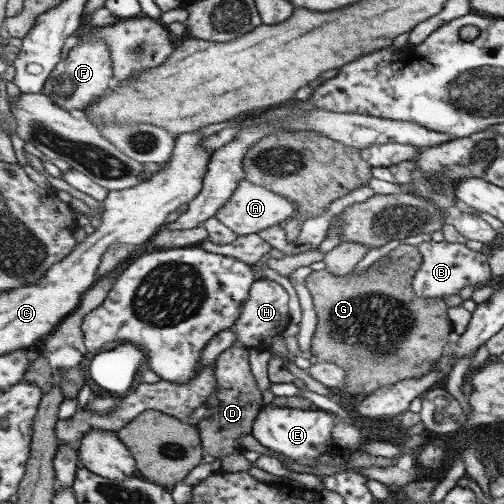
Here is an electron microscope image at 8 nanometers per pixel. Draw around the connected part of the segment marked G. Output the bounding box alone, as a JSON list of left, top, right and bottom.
[304,244,453,395]

